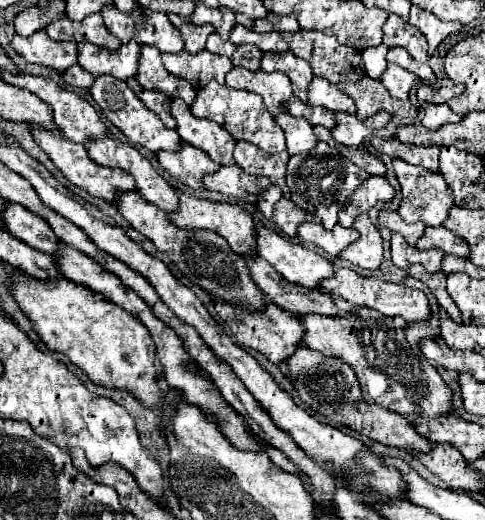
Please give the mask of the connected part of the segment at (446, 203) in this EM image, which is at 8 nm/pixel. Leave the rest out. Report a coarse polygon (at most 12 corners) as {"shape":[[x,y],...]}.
{"shape":[[393,159],[397,213],[439,227],[455,205],[441,171]]}

